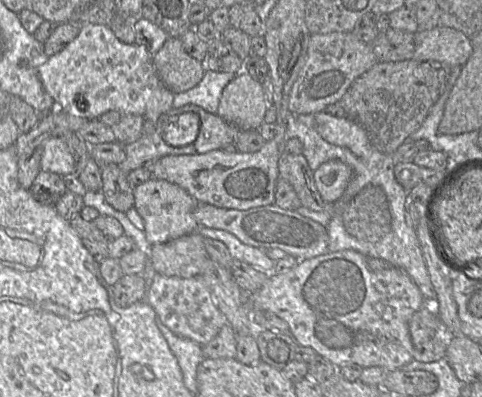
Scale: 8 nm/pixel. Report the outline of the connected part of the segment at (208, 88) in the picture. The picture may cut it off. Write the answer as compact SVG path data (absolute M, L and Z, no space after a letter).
M206 69L203 78L195 87L182 93L174 94L173 108L194 104L211 114L217 114L223 89L236 74Z

